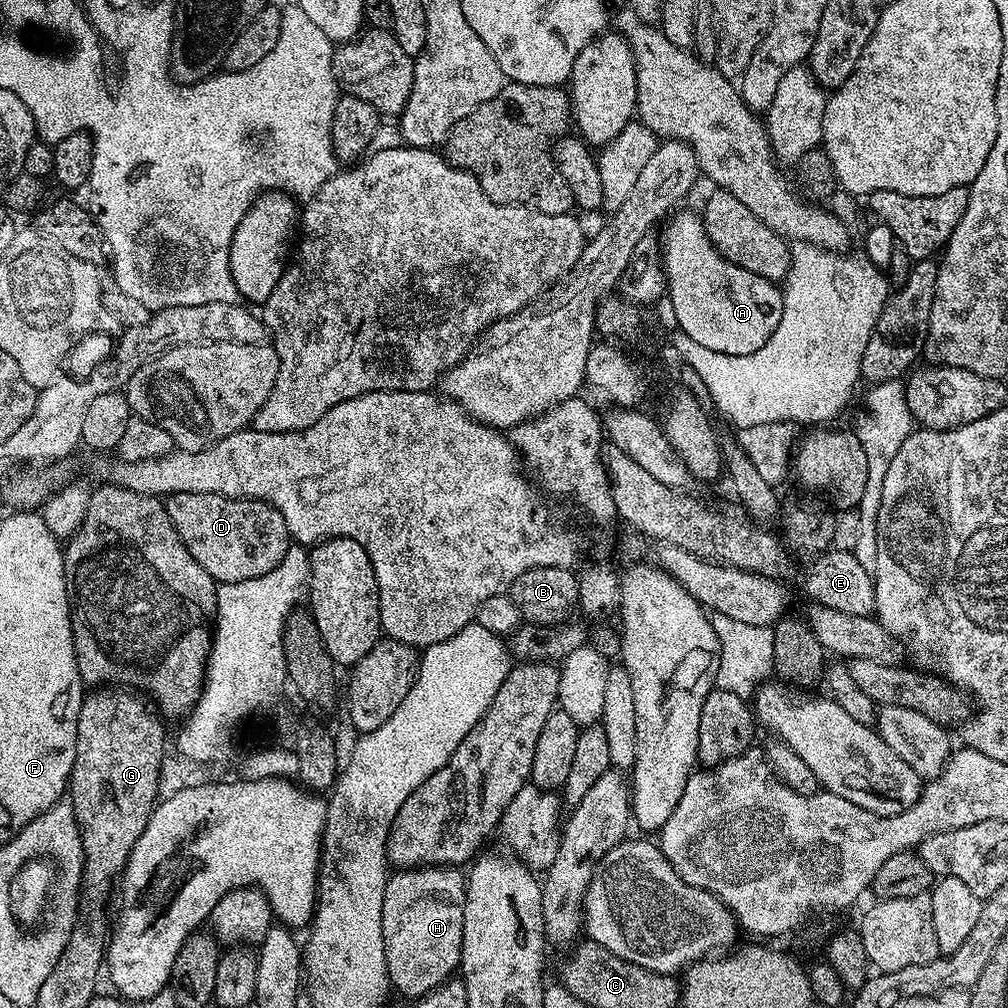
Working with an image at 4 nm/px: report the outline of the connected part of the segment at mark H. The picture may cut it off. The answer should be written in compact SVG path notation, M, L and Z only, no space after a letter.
M456 866L406 868L393 871L389 875L386 882L386 898L382 898L382 934L388 978L395 991L397 988L404 996L419 998L437 988L439 984L453 979L460 966L465 891L465 873Z

